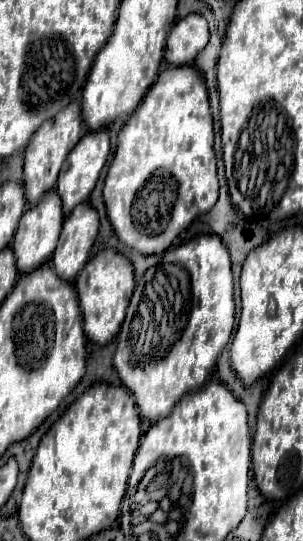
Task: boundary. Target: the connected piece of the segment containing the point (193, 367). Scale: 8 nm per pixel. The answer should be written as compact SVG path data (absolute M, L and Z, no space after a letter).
M203 234L192 240L184 242L181 246L177 246L173 252L167 252L159 264L151 266L143 278L137 282L135 286L135 292L131 296L131 302L129 302L129 308L127 308L127 316L125 316L125 322L121 326L121 332L119 332L119 338L117 338L117 352L115 352L115 368L119 372L119 378L123 382L123 386L135 396L135 402L141 410L141 416L155 422L155 420L161 420L165 416L171 414L171 408L175 406L175 402L187 394L187 392L195 392L203 386L203 382L207 380L207 376L211 374L211 370L215 368L217 364L217 358L223 350L223 346L227 344L231 332L233 332L233 322L235 322L235 304L233 304L233 276L231 276L231 257L230 252L225 246L225 242L221 240L221 236L217 234Z

